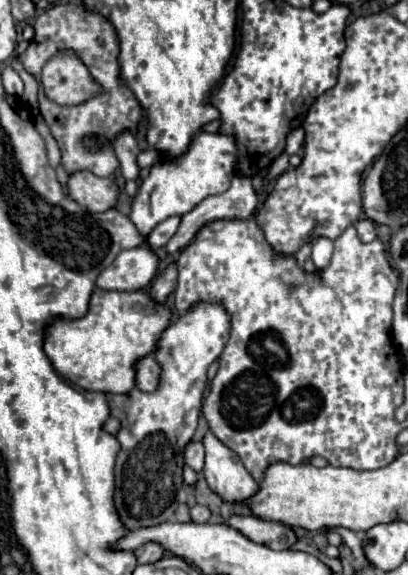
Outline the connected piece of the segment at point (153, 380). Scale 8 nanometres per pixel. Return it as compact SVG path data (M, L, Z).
M146 355L136 361L136 387L140 391L152 391L158 385L160 367L152 355Z

